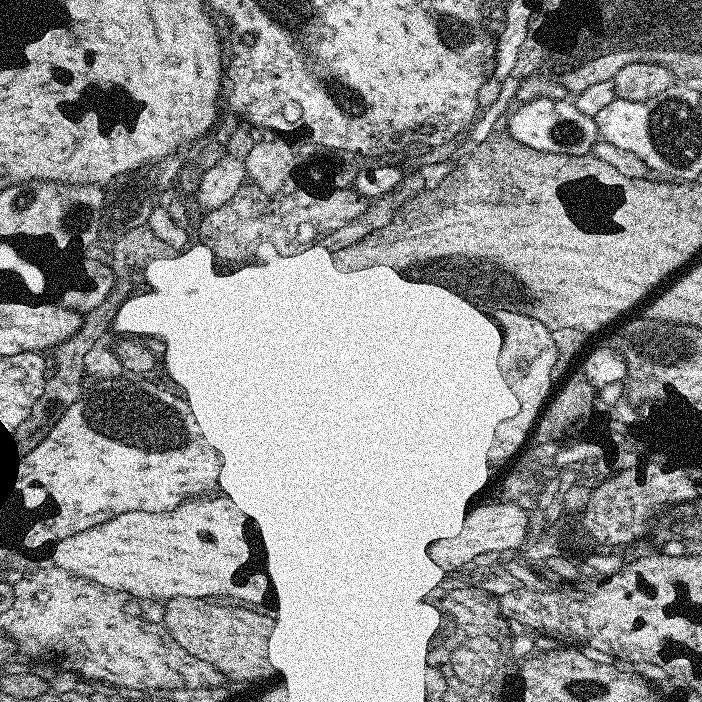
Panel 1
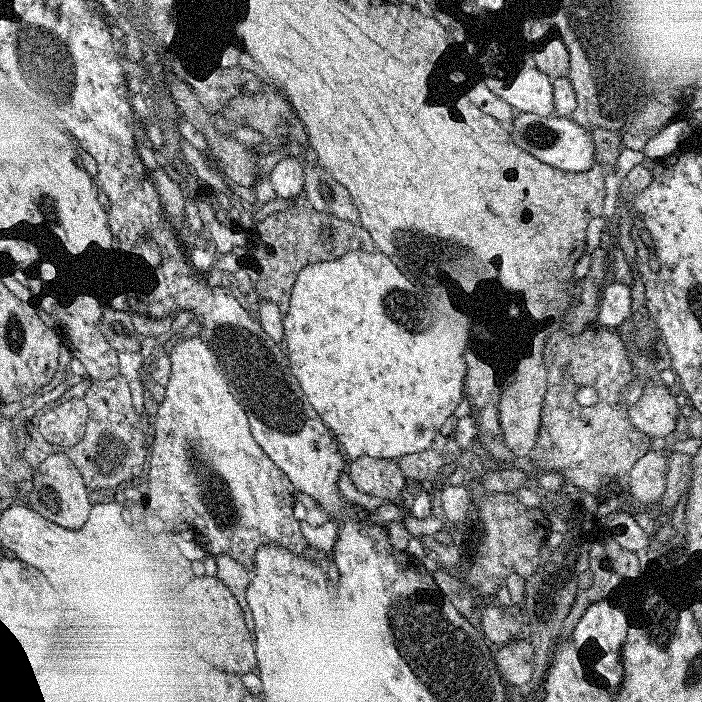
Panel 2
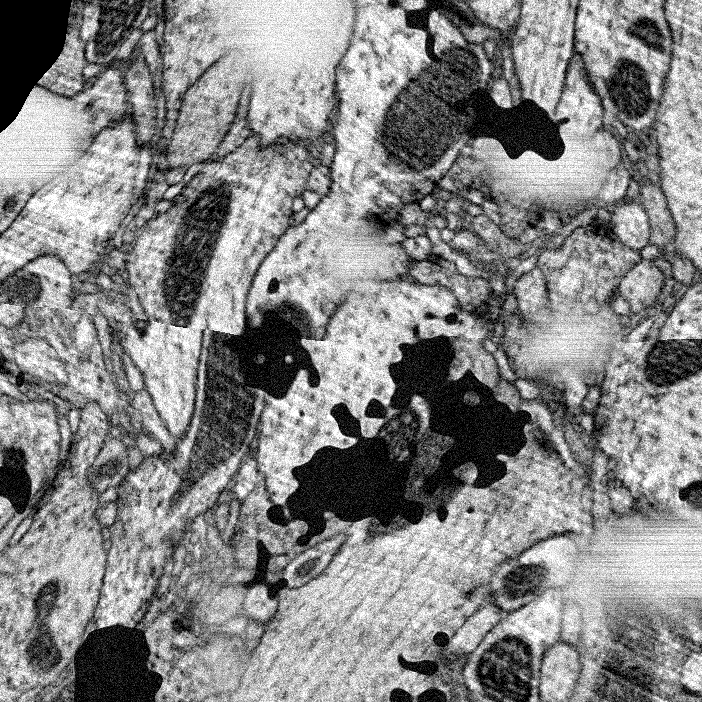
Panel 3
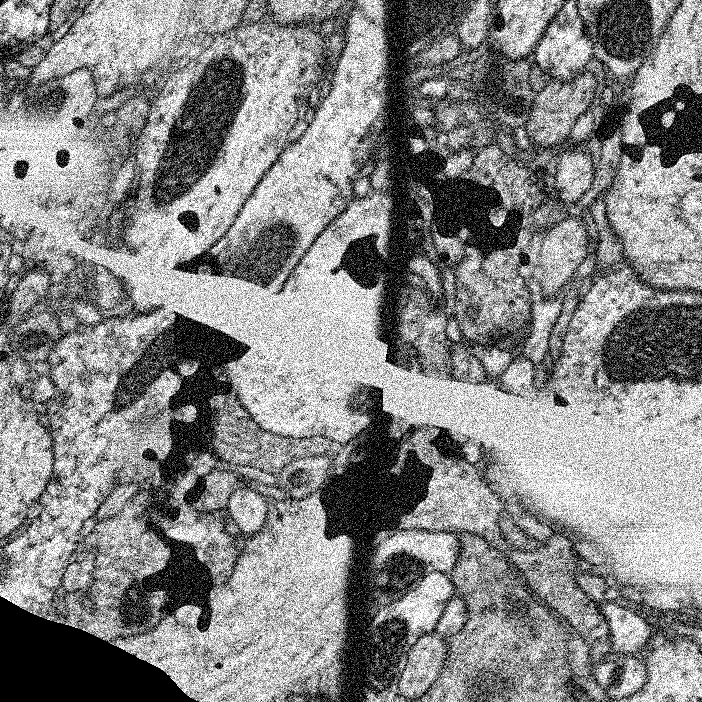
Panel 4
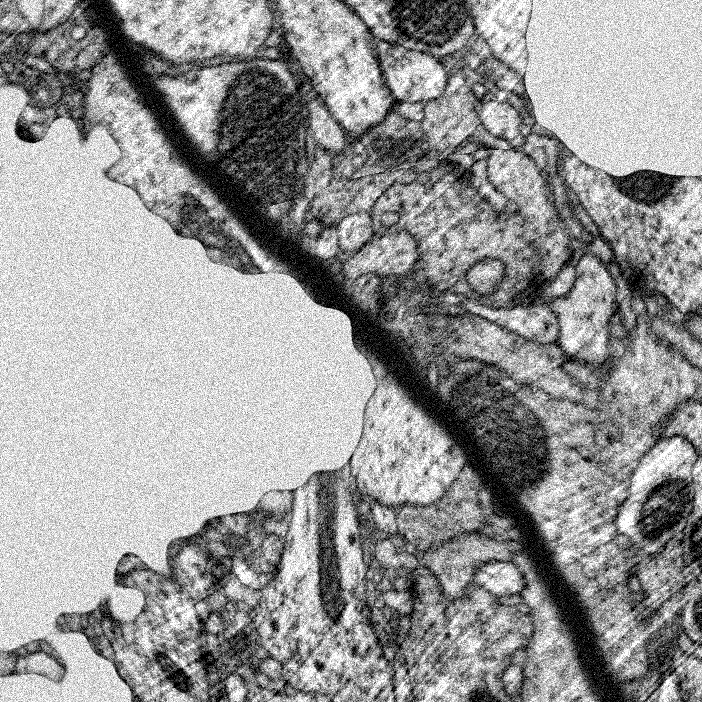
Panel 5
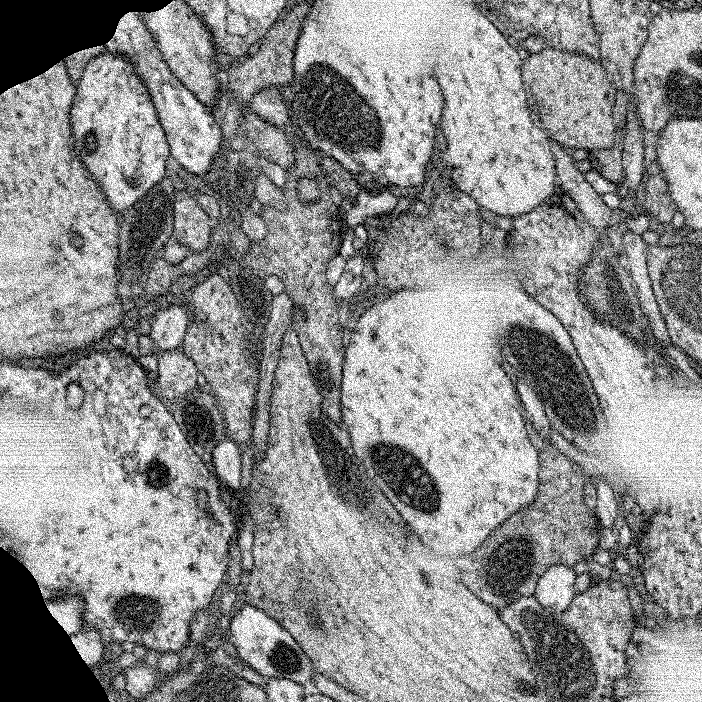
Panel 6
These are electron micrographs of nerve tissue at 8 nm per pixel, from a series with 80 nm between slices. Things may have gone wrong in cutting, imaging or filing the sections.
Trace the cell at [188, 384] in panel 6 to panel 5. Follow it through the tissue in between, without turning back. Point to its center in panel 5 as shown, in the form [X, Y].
[514, 173]

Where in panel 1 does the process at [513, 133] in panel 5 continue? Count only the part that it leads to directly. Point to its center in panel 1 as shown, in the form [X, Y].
[222, 182]

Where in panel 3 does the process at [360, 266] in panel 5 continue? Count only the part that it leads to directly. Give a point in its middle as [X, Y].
[530, 293]

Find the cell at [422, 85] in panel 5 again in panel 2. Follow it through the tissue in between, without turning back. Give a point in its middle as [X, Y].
[600, 632]

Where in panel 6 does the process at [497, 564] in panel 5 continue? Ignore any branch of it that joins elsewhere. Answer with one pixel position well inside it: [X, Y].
[555, 588]

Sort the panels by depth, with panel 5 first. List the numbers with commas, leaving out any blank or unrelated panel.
5, 4, 3, 2, 1, 6

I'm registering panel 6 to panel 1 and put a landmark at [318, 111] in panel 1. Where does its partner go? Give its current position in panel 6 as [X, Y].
[154, 437]

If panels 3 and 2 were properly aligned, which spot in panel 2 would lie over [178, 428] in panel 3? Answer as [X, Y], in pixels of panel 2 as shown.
[195, 355]

